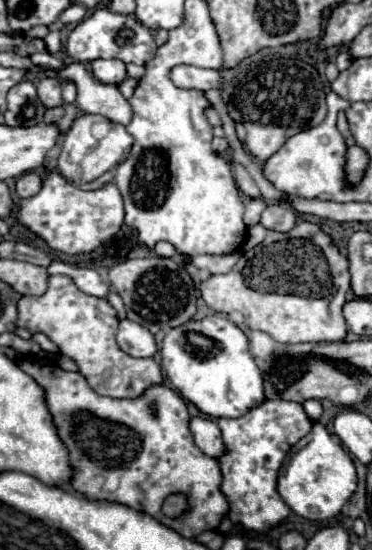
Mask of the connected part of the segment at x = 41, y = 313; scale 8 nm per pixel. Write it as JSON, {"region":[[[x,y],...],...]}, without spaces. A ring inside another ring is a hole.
{"region":[[[51,275],[47,291],[39,297],[23,295],[17,309],[17,327],[47,335],[59,347],[61,355],[67,355],[77,363],[79,373],[87,379],[95,393],[113,399],[135,399],[143,395],[147,387],[161,383],[161,367],[155,363],[155,359],[135,359],[119,349],[115,341],[119,319],[109,301],[83,293],[77,289],[71,277]]]}

